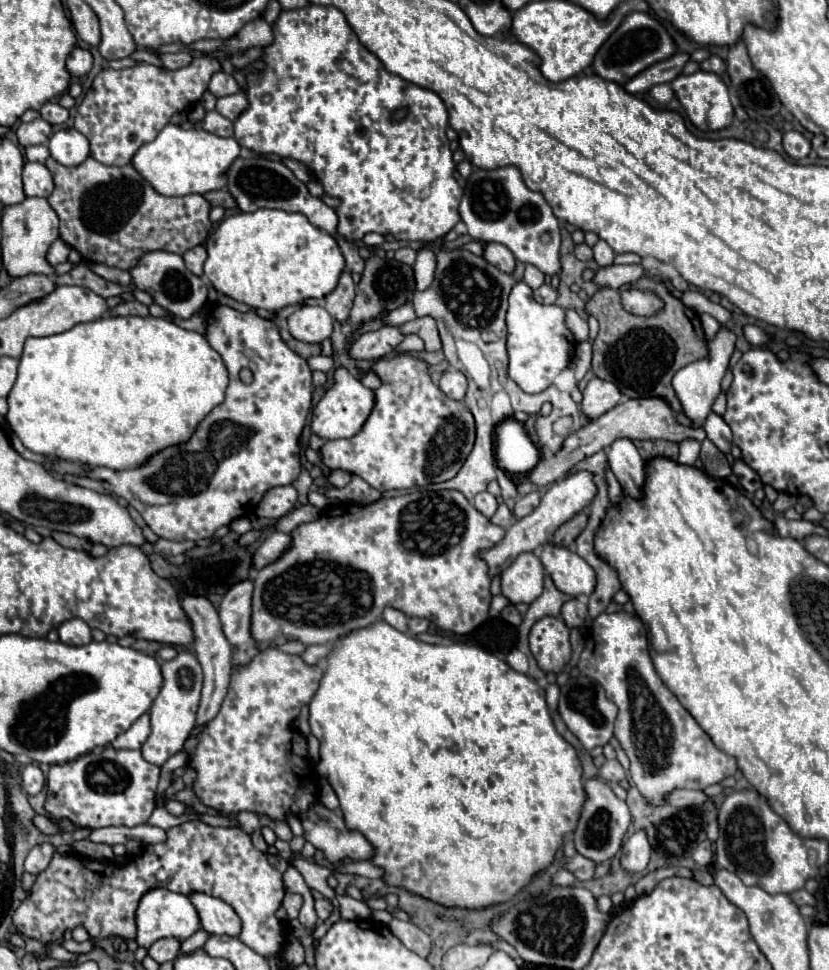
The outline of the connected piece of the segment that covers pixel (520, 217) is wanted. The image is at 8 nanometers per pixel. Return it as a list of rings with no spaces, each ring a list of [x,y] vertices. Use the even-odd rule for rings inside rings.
[[[505,166],[497,170],[475,168],[473,174],[467,178],[465,194],[459,204],[459,216],[465,222],[469,236],[473,240],[499,242],[507,246],[519,262],[537,266],[545,276],[561,274],[559,220],[553,216],[551,206],[545,202],[543,194],[533,192],[523,184],[521,172],[517,168],[513,166]],[[541,232],[551,234],[549,244],[543,244],[539,240]]]

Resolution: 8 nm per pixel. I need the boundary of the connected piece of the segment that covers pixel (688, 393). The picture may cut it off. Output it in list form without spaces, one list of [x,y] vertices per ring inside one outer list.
[[[721,328],[711,340],[709,340],[709,354],[697,362],[691,362],[687,364],[685,368],[681,368],[675,378],[673,378],[673,388],[677,392],[677,398],[681,400],[683,408],[685,408],[685,414],[693,420],[693,426],[701,426],[703,420],[707,418],[707,414],[711,412],[711,404],[713,400],[717,398],[717,394],[721,392],[721,380],[725,376],[725,370],[729,366],[729,358],[735,350],[735,340],[737,336],[727,330],[727,328]]]

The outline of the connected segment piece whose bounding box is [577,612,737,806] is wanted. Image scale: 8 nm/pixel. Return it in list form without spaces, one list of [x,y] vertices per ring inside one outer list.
[[[603,612],[597,616],[577,668],[583,676],[599,682],[609,700],[617,704],[619,714],[615,720],[615,738],[627,752],[631,760],[631,780],[649,806],[667,804],[665,796],[673,790],[705,790],[709,784],[735,776],[735,758],[715,748],[695,718],[657,676],[649,656],[647,630],[637,616],[627,612]]]

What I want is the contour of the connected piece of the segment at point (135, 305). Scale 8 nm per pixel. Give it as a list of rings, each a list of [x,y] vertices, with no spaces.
[[[123,302],[123,304],[117,304],[115,308],[109,310],[109,314],[115,314],[115,316],[147,316],[149,310],[145,304],[139,304],[139,302]]]

